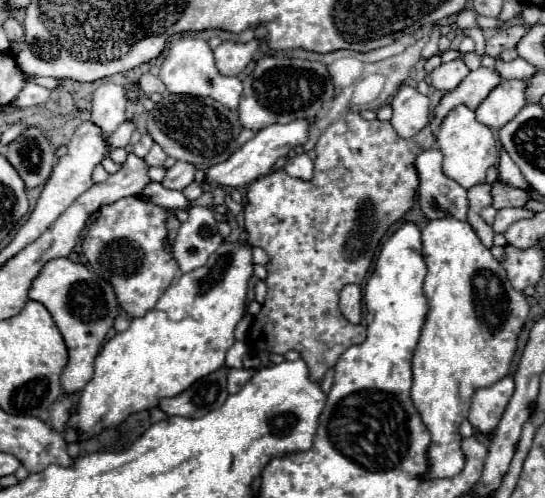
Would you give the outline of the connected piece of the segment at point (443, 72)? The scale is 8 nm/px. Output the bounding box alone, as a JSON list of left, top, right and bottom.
[431,59,469,91]

